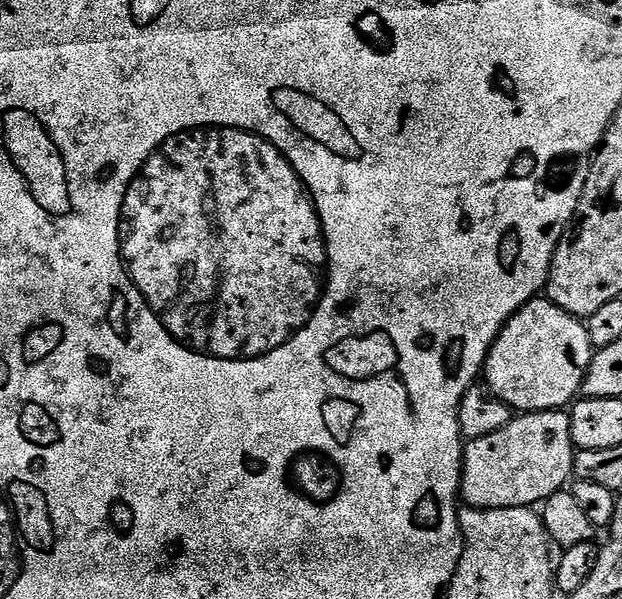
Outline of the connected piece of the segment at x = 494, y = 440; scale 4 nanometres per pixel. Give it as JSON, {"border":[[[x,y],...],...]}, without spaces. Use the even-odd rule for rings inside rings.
{"border":[[[567,411],[526,412],[517,415],[506,426],[502,426],[502,430],[494,430],[494,434],[486,434],[465,443],[464,477],[460,480],[463,503],[470,508],[530,508],[543,505],[555,492],[565,491],[566,485],[573,479],[572,463],[576,453]]]}

